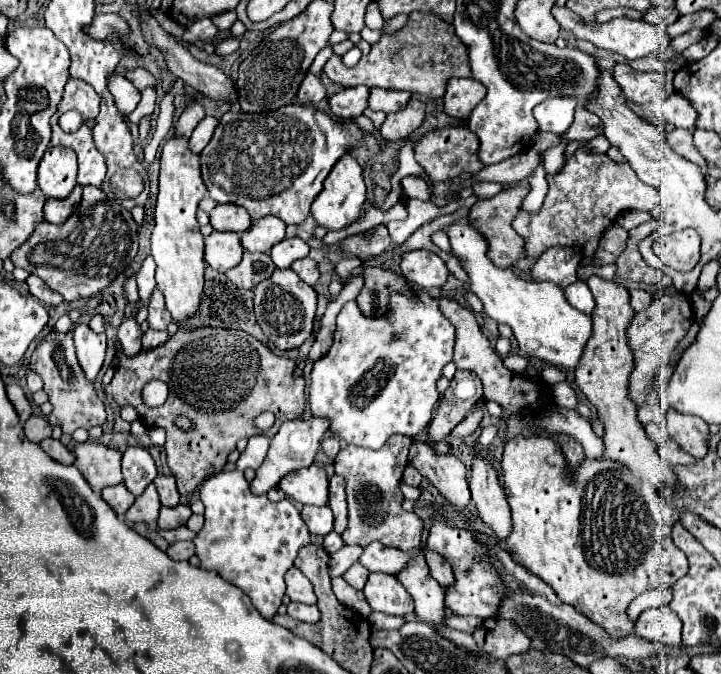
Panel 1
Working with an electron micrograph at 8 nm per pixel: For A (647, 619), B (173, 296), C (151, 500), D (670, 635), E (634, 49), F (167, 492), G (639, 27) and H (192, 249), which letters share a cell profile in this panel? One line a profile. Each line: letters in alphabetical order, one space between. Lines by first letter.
A D
B H
C
E G
F

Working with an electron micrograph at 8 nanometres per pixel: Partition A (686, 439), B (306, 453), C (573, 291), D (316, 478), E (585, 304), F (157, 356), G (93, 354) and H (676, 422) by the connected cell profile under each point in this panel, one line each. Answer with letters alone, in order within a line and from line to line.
A H
B
C E
D
F
G

